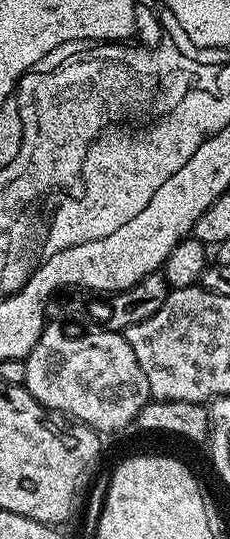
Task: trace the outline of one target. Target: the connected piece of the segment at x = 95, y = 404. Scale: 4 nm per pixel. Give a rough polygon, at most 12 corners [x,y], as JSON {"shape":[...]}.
{"shape":[[125,334],[40,336],[24,386],[99,433],[151,402]]}

